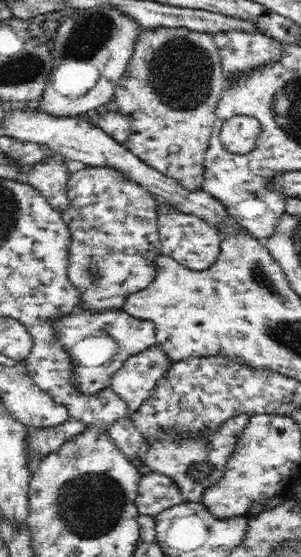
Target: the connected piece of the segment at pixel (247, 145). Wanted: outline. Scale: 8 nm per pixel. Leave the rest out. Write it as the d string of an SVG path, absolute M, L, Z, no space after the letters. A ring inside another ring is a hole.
M236 115L228 119L219 132L222 146L235 154L253 151L260 133L260 121L251 116Z

